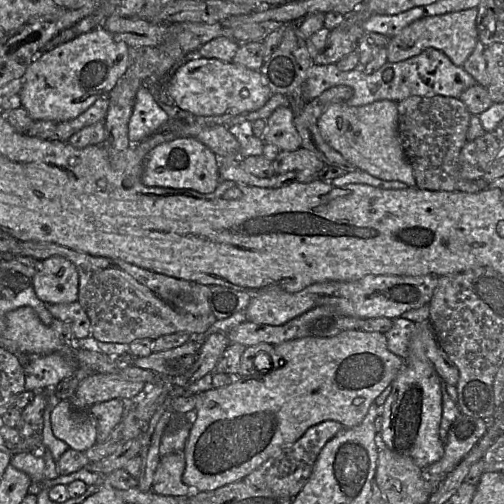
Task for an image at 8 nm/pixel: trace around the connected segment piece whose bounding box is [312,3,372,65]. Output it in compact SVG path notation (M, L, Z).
M365 3L360 4L345 16L343 22L329 33L325 46L312 63L318 65L336 64L347 54L357 49L357 44L366 33L364 22L372 15Z

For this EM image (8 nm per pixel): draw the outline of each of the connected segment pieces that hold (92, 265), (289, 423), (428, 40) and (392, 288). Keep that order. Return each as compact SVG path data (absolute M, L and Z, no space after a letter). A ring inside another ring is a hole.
M18 241L10 253L14 256L30 256L39 261L52 256L61 256L71 261L79 274L78 302L90 319L90 336L100 342L130 344L142 338L154 340L177 332L185 332L194 337L203 334L217 320L209 306L209 286L203 284L156 273L119 259L92 256L53 242Z
M361 329L345 330L332 337L310 336L286 341L274 346L273 355L269 355L269 359L270 364L261 366L259 373L253 377L237 377L225 387L212 388L208 391L194 395L194 412L196 413L196 418L191 426L189 437L183 450L186 464L182 476L182 481L191 488L192 491L212 491L227 484L242 481L248 474L261 466L266 460L295 443L310 427L320 424L321 422L327 420L336 421L344 428L352 428L359 425L368 413L370 406L375 402L375 399L389 385L391 385L404 361L400 356L389 351L384 333L367 332Z
M476 7L435 16L426 16L410 23L395 36L390 37L387 45L387 61L391 63L404 61L419 55L427 48L435 48L442 51L456 66L463 67L463 64L478 43L477 13Z
M367 275L351 282L328 281L311 284L298 292L266 291L250 294L251 301L245 309L247 321L279 326L319 306L327 306L340 316L361 319L385 317L396 319L404 312L428 304L438 284L438 277Z

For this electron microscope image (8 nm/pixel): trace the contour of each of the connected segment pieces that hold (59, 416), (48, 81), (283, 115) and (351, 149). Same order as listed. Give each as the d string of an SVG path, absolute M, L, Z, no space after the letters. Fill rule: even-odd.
M61 400L53 408L50 424L54 436L69 448L82 451L96 444L97 421L89 409L78 409L70 400Z
M97 28L51 50L41 52L21 78L23 85L19 96L22 107L34 121L47 120L59 124L77 118L97 100L108 98L109 93L127 70L128 50L129 46L126 43L115 40L105 29Z
M290 107L275 109L266 119L267 131L263 141L276 145L280 151L295 151L301 147L301 139L294 125L294 113Z
M378 100L363 106L332 103L319 117L317 126L322 138L358 170L382 180L403 182L407 187L416 186L398 134L397 102Z

